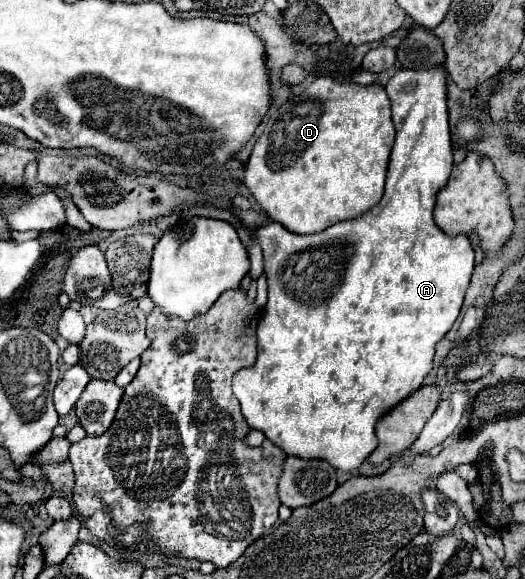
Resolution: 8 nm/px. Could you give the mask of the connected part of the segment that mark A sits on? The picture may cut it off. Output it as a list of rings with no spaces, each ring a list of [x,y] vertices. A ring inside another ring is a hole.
[[[433,67],[427,71],[397,71],[389,83],[385,85],[387,97],[391,101],[391,115],[393,115],[393,125],[397,131],[395,145],[391,151],[389,159],[389,171],[387,171],[387,183],[385,183],[385,193],[379,205],[371,207],[365,211],[365,215],[335,223],[327,227],[325,231],[313,233],[313,235],[295,235],[287,231],[279,223],[265,223],[259,229],[253,229],[253,237],[259,243],[263,251],[263,263],[265,263],[265,277],[269,283],[269,301],[265,309],[261,311],[259,327],[257,327],[257,363],[249,369],[243,369],[235,375],[233,379],[233,393],[241,403],[241,413],[251,429],[259,429],[265,433],[269,441],[273,441],[277,447],[281,447],[287,455],[301,457],[301,459],[325,459],[329,461],[335,469],[351,473],[361,467],[361,463],[373,453],[377,447],[377,437],[375,437],[375,423],[389,413],[395,405],[399,405],[403,399],[413,395],[421,385],[423,379],[429,375],[433,369],[433,355],[435,355],[435,345],[445,337],[445,333],[453,327],[459,309],[463,305],[463,297],[473,273],[473,261],[475,261],[475,251],[471,241],[465,235],[449,237],[445,235],[435,219],[433,219],[433,209],[437,201],[437,193],[445,187],[451,169],[453,169],[453,151],[451,151],[451,133],[449,133],[449,121],[447,121],[447,91],[445,91],[445,71],[443,67]]]

